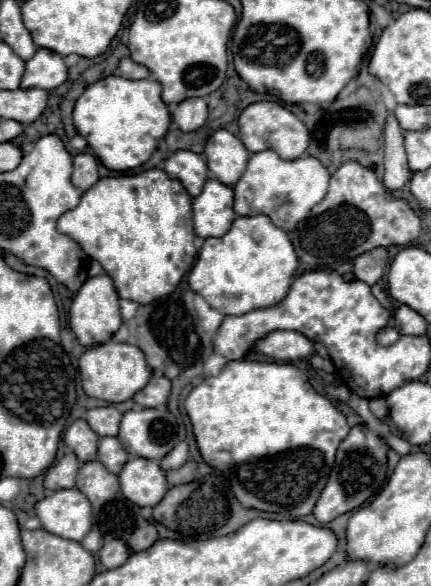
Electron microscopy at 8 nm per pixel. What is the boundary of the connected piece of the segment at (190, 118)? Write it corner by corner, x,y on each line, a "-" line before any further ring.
184,100
172,112
172,120
184,132
198,130
206,122
206,118
208,118
208,106
204,100

